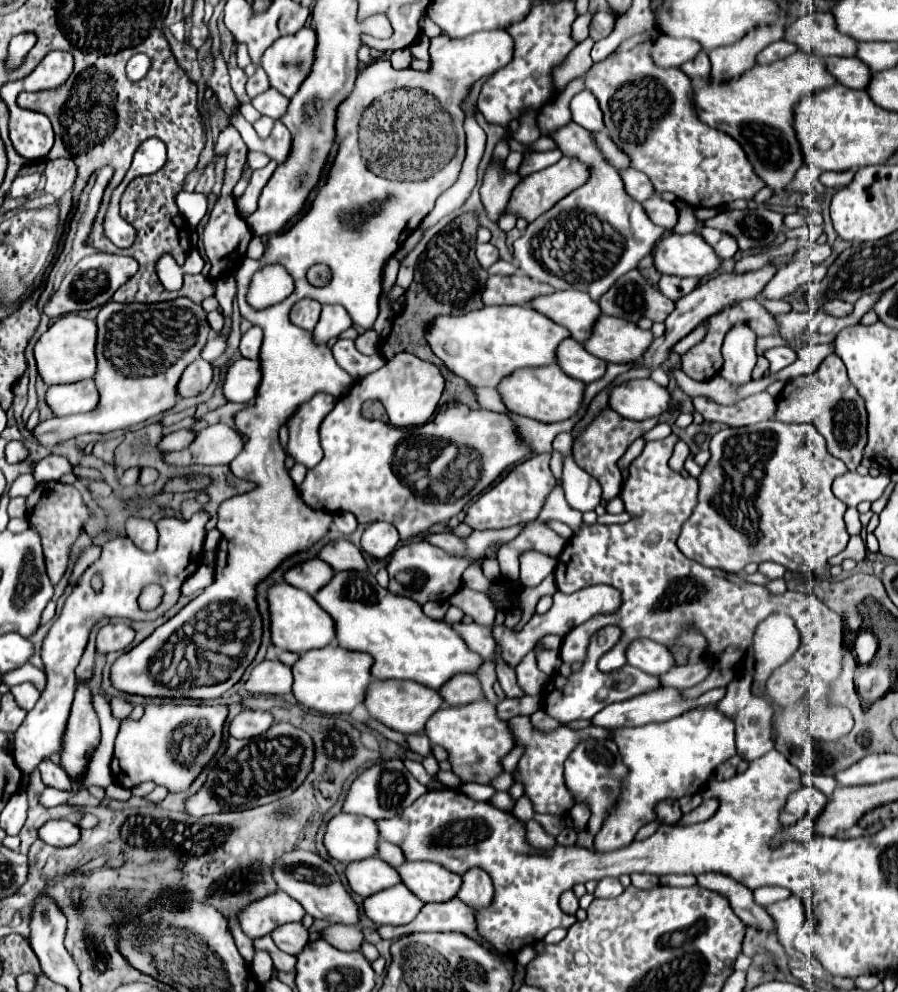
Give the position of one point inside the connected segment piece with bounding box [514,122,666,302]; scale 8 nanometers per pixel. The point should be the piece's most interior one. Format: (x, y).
(605, 233)

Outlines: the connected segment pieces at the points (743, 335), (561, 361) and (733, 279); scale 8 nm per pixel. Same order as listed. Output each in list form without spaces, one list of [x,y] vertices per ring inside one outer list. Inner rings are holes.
[[[746,324],[734,326],[724,340],[722,356],[724,366],[718,372],[724,380],[728,380],[732,386],[742,386],[752,380],[752,368],[756,364],[756,350],[754,350],[756,336],[750,332]]]
[[[566,338],[558,344],[556,364],[560,366],[562,372],[566,372],[566,376],[580,380],[584,384],[590,384],[590,382],[602,378],[604,370],[606,370],[604,360],[590,356],[586,350],[582,350],[580,342],[570,340],[570,338]]]
[[[766,264],[764,268],[754,270],[754,272],[744,272],[744,274],[736,274],[736,272],[720,274],[720,276],[710,278],[708,282],[700,284],[694,292],[690,292],[690,294],[682,296],[680,300],[676,300],[672,314],[670,314],[670,316],[666,318],[666,322],[664,322],[664,324],[666,324],[664,336],[656,338],[656,340],[650,344],[650,348],[644,352],[644,356],[642,356],[642,360],[640,360],[638,366],[652,366],[652,368],[662,366],[662,364],[668,360],[668,350],[670,350],[678,340],[682,340],[682,338],[684,338],[686,334],[690,334],[698,324],[702,324],[708,316],[720,312],[722,308],[726,308],[726,306],[730,306],[730,304],[736,304],[736,302],[740,302],[740,300],[746,300],[746,298],[756,298],[756,296],[764,290],[764,286],[770,282],[770,278],[778,272],[778,268],[780,268],[780,266],[776,266],[776,264]]]

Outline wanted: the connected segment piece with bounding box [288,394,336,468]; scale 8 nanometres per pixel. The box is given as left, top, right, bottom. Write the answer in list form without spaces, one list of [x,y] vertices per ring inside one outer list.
[[[318,394],[310,402],[302,404],[302,408],[288,420],[288,456],[294,458],[296,464],[314,468],[322,460],[318,428],[322,420],[328,416],[328,412],[334,408],[334,404],[336,400],[332,396]]]

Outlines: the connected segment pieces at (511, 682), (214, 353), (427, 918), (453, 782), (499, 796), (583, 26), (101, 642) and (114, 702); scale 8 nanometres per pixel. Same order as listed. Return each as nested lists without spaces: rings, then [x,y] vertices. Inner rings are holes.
[[[496,658],[498,666],[496,666],[496,672],[498,672],[498,682],[502,686],[502,690],[506,692],[508,698],[522,698],[524,696],[524,690],[518,686],[516,682],[516,676],[514,676],[514,670],[512,668],[506,668],[506,664],[502,664],[502,658]]]
[[[214,334],[214,336],[210,336],[210,340],[206,342],[206,346],[202,348],[202,358],[204,360],[208,360],[208,362],[212,362],[212,360],[216,360],[222,352],[224,352],[224,348],[226,348],[226,340],[220,336],[220,334]]]
[[[458,898],[440,904],[426,904],[416,920],[403,926],[380,926],[378,932],[383,939],[399,938],[414,932],[464,932],[480,940],[472,910]]]
[[[440,770],[440,772],[436,774],[436,778],[438,778],[438,782],[442,782],[444,786],[450,786],[450,788],[458,788],[458,786],[462,784],[462,780],[460,780],[454,772],[444,772],[444,770]]]
[[[496,792],[488,802],[494,804],[496,808],[502,808],[502,810],[512,810],[514,808],[514,800],[508,796],[508,792]]]
[[[582,14],[582,16],[578,16],[574,20],[574,24],[572,24],[572,38],[574,38],[576,44],[580,44],[582,40],[588,38],[588,24],[590,24],[590,20],[592,20],[592,14]]]
[[[108,624],[98,632],[98,650],[108,652],[120,652],[134,640],[134,630],[126,624]]]
[[[115,697],[111,699],[112,714],[117,718],[126,718],[133,710],[132,703],[124,700],[123,698]]]

